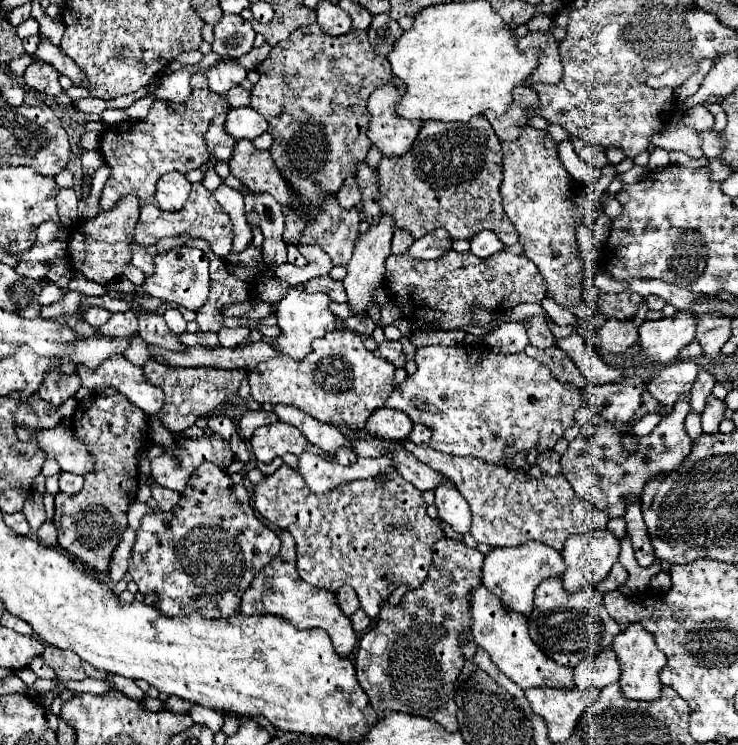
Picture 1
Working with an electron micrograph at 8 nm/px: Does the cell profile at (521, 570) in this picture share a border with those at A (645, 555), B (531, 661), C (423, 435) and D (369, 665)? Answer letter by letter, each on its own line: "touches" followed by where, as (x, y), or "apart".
A: apart
B: touches (501, 601)
C: apart
D: touches (481, 568)

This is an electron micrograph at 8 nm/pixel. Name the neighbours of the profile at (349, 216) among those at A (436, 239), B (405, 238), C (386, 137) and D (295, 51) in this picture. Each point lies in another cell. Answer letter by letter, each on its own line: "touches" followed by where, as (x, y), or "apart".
A: apart
B: apart
C: apart
D: touches (324, 198)

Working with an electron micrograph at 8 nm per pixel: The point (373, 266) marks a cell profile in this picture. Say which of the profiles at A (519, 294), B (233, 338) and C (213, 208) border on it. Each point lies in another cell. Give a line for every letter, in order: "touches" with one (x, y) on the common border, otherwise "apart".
A: touches (384, 266)
B: apart
C: apart

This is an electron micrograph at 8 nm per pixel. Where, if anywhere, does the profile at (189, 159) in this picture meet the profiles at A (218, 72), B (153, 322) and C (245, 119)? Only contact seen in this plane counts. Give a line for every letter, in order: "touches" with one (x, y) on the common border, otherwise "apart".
A: touches (222, 93)
B: apart
C: touches (238, 107)

